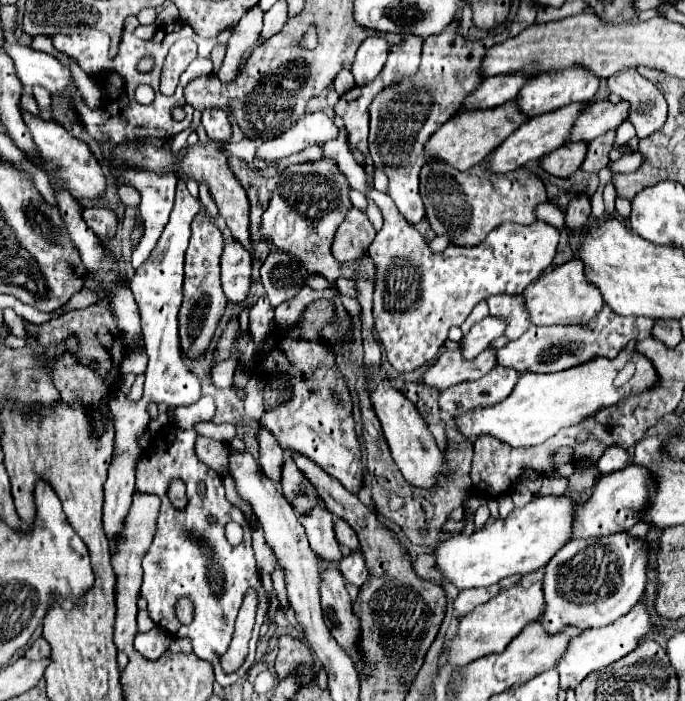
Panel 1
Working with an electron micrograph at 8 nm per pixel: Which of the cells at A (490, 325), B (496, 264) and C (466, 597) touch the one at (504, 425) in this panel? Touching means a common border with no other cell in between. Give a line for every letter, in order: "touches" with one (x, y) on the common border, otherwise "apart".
A: apart
B: apart
C: apart

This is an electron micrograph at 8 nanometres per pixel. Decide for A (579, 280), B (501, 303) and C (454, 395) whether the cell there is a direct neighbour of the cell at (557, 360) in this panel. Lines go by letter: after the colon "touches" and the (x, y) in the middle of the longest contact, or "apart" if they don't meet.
A: touches (569, 324)
B: touches (521, 334)
C: touches (509, 367)

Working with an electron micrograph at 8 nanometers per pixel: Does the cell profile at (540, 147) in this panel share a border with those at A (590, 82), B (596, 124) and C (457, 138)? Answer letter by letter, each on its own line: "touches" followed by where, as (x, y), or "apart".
A: touches (560, 107)
B: touches (577, 120)
C: touches (505, 138)

